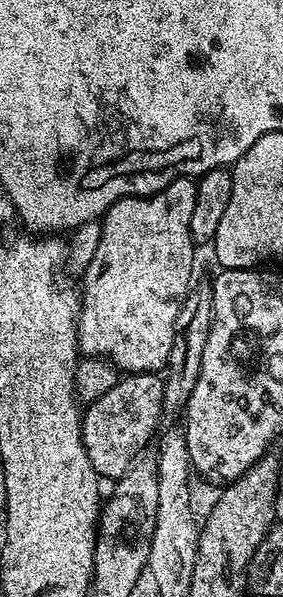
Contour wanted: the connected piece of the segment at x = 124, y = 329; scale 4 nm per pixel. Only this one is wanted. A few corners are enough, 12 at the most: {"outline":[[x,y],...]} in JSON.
{"outline":[[197,183],[118,198],[83,271],[77,345],[168,367]]}

